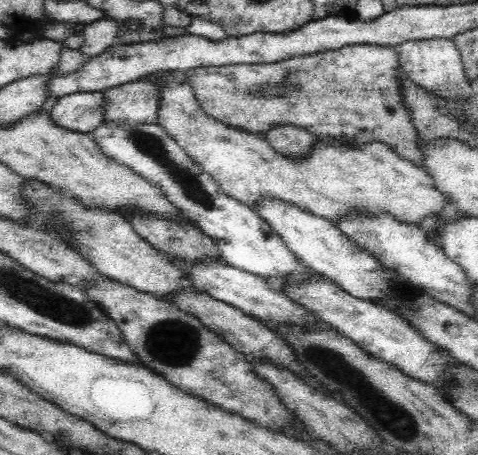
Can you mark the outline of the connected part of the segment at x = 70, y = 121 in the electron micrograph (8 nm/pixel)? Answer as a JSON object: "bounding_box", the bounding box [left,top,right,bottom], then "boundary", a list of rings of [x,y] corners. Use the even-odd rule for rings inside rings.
{"bounding_box":[50,91,105,133],"boundary":[[[105,91],[74,92],[58,97],[50,117],[54,124],[74,132],[90,133],[104,124]]]}

